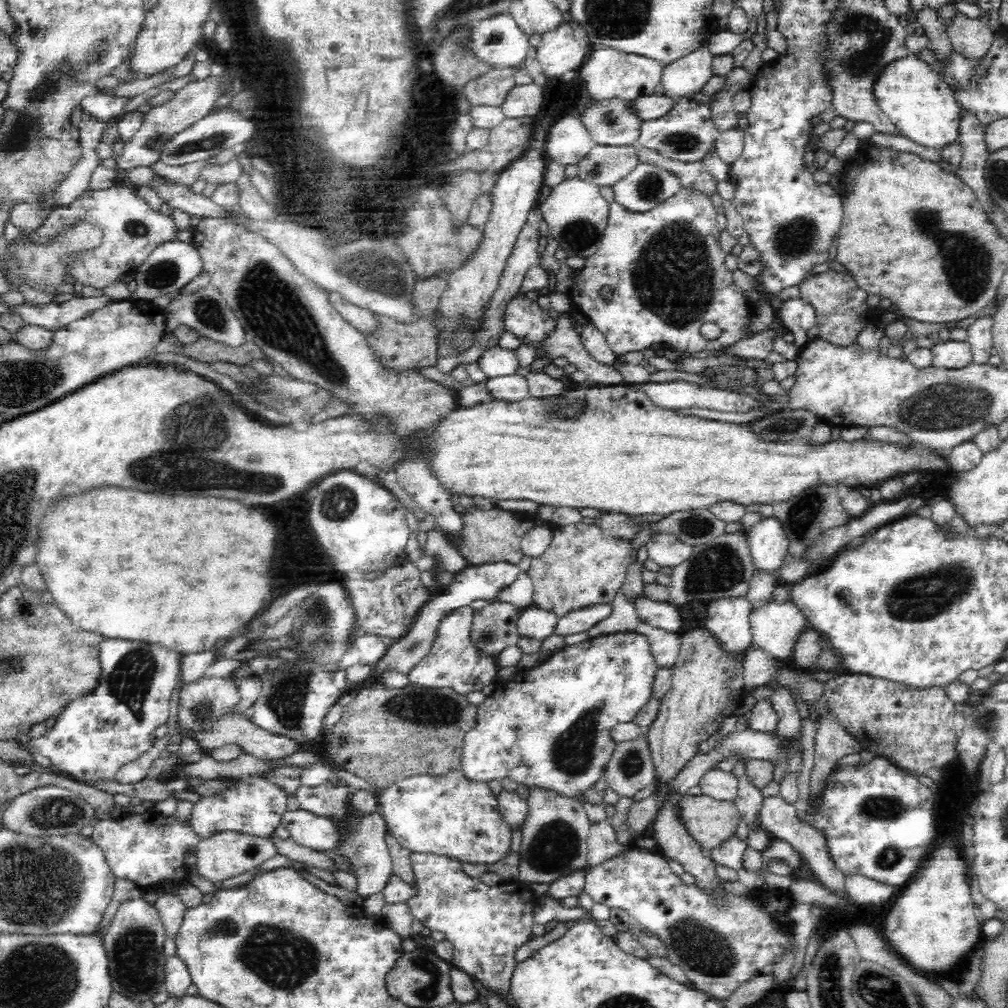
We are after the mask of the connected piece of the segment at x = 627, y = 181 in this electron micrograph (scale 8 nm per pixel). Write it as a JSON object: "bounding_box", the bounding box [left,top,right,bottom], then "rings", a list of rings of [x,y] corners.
{"bounding_box":[612,163,681,213],"rings":[[[639,163],[626,178],[612,186],[614,201],[622,208],[644,213],[676,194],[681,185],[673,172]]]}

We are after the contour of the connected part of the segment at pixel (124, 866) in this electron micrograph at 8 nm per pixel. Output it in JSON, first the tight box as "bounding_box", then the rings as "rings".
{"bounding_box":[91,809,202,890],"rings":[[[148,809],[141,814],[124,813],[119,817],[104,815],[97,817],[93,826],[91,841],[102,850],[106,864],[117,879],[129,880],[142,888],[172,890],[189,882],[188,856],[194,856],[202,837],[189,819],[178,819],[176,815],[165,816]]]}

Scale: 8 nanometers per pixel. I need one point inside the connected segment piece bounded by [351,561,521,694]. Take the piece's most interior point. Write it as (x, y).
(483, 582)

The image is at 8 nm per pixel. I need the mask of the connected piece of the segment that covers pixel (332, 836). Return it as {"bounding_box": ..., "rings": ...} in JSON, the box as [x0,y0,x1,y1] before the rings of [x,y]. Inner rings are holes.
{"bounding_box":[280,809,340,853],"rings":[[[302,809],[286,811],[280,826],[288,828],[289,838],[296,841],[296,844],[323,853],[335,851],[340,840],[336,822],[314,816]]]}

